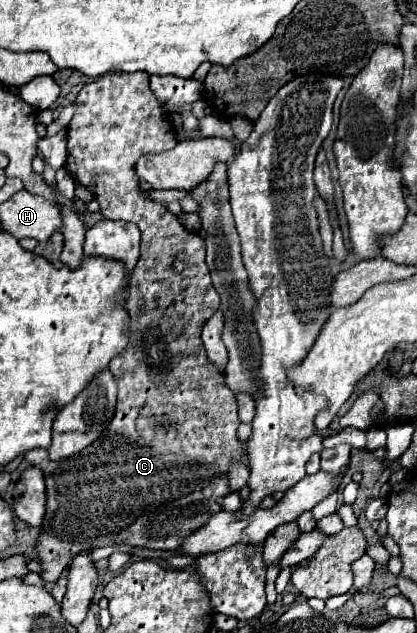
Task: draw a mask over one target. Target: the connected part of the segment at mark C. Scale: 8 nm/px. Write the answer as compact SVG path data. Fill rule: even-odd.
M106 73L98 81L84 85L76 97L76 115L68 127L66 171L76 183L92 191L106 219L138 225L142 249L140 261L130 277L130 293L126 299L126 311L130 315L128 349L110 361L110 371L118 383L114 419L100 439L72 457L52 461L46 449L32 449L24 455L26 461L44 471L46 479L46 515L34 547L42 565L40 577L44 583L58 581L70 563L70 557L86 549L126 543L134 547L176 551L186 535L202 527L222 509L218 497L230 493L228 465L232 461L242 461L242 449L236 437L240 419L234 393L224 385L224 375L208 361L200 341L204 323L220 307L220 297L208 277L206 245L202 237L188 231L166 205L152 201L150 195L140 189L140 179L136 175L136 161L142 155L162 153L178 143L170 115L152 93L148 79L148 73ZM174 261L184 265L180 273L174 271ZM162 279L170 285L162 285Z

